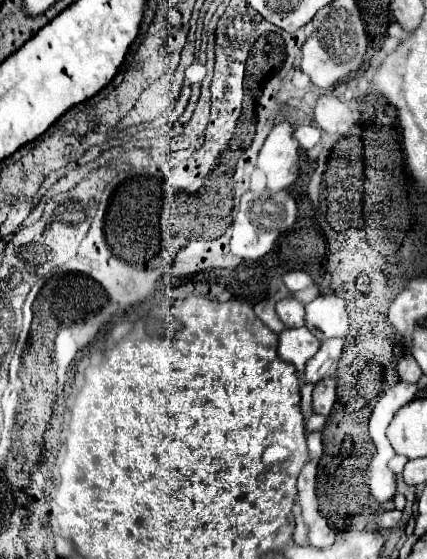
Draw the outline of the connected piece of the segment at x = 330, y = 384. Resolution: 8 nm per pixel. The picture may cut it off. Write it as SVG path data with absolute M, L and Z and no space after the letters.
M328 377L316 383L312 395L312 407L316 413L328 417L336 403L336 377Z

